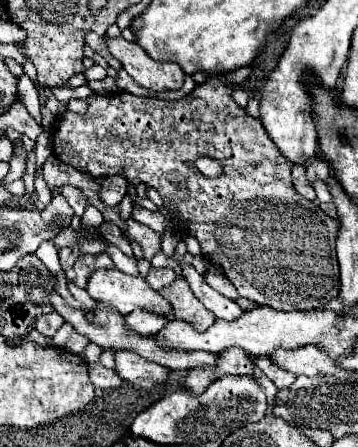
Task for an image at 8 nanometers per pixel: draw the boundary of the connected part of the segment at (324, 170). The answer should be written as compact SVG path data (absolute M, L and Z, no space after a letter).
M314 155L314 159L310 161L310 167L308 167L306 171L308 171L308 181L310 181L310 185L312 185L316 179L322 179L322 181L328 179L328 175L330 175L330 165L328 165L320 155Z

